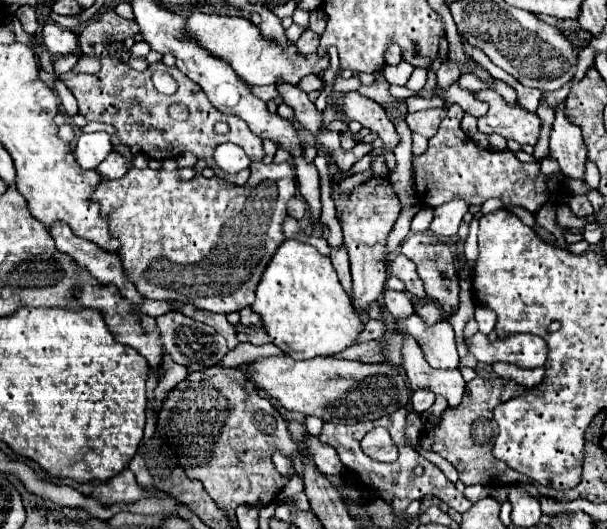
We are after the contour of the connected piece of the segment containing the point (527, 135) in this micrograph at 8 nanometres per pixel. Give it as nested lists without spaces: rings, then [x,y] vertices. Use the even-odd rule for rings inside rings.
[[[495,90],[475,92],[479,100],[489,104],[489,112],[479,118],[479,132],[483,134],[499,134],[503,138],[511,138],[519,144],[535,146],[539,140],[541,120],[535,112],[527,112],[519,102],[505,102]]]

